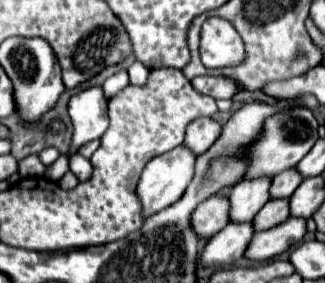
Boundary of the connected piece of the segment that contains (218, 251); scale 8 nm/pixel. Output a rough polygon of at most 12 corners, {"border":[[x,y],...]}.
{"border":[[230,221],[200,255],[206,267],[234,265],[250,245],[252,223]]}

